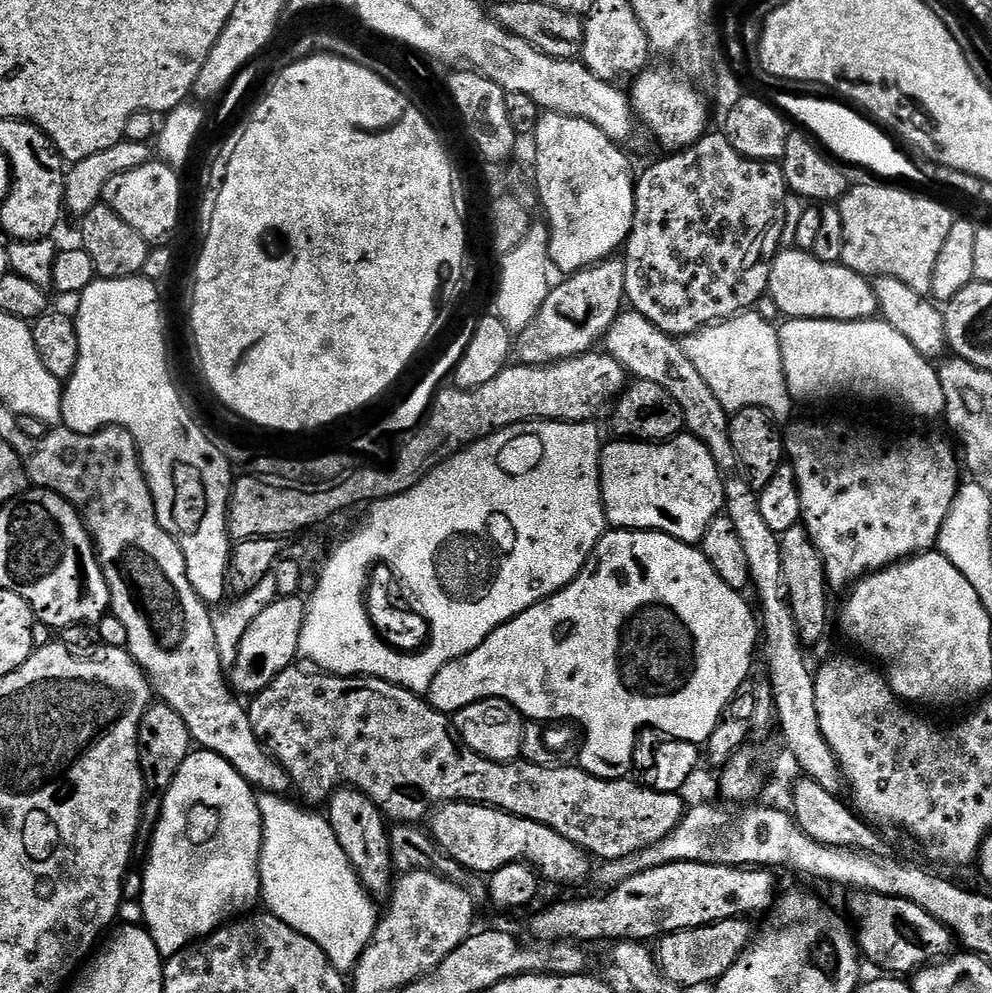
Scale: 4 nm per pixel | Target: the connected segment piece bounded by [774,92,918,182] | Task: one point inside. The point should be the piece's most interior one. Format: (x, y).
(841, 129)

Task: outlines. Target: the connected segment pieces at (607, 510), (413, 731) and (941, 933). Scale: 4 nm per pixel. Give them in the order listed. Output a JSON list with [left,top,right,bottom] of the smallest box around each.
[[600,434,726,545],[247,666,686,862],[848,890,953,974]]

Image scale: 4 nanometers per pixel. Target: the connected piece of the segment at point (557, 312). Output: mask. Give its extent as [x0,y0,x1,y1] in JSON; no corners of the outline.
[514,258,626,364]

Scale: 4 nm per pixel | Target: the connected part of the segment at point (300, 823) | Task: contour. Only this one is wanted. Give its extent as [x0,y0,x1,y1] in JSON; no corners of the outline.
[259,794,378,974]

